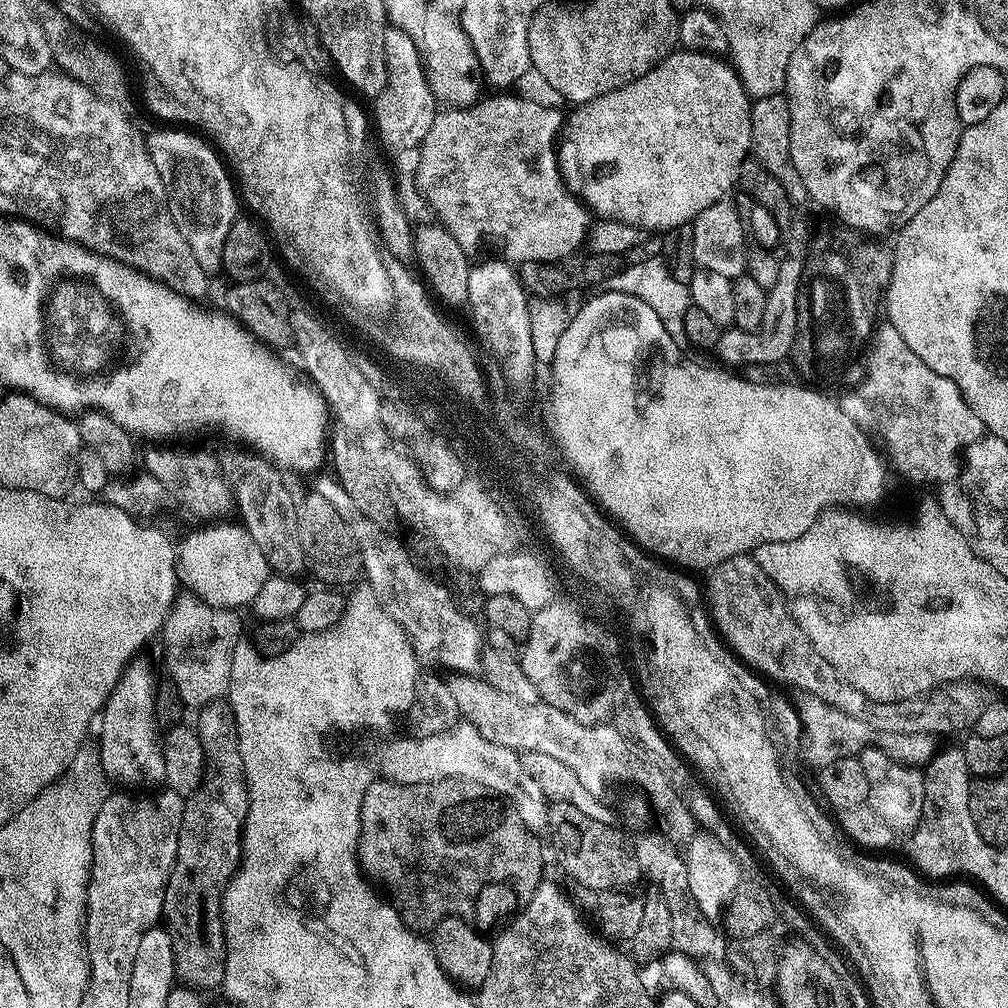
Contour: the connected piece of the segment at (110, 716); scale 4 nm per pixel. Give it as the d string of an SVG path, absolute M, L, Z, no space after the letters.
M133 658L129 660L124 669L112 696L105 704L100 724L100 741L98 746L101 750L101 760L109 781L118 783L120 786L136 786L132 784L152 784L164 780L164 750L162 747L162 732L156 729L158 725L158 695L156 696L156 672L148 660Z

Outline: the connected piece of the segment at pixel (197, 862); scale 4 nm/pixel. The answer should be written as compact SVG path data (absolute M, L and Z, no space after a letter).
M227 699L209 701L194 721L204 747L204 780L184 802L178 854L164 891L162 924L173 944L175 979L185 988L219 989L226 974L224 888L240 866L248 783L238 738L236 714Z

